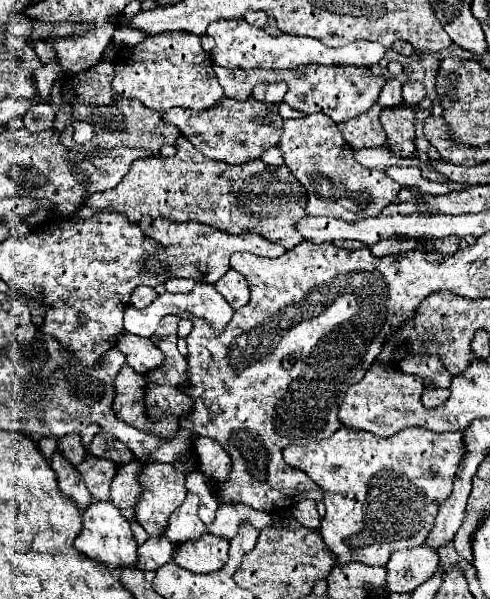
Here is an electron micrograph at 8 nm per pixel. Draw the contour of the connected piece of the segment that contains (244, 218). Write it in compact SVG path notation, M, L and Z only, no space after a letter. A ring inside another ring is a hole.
M184 136L176 144L178 154L172 158L150 156L134 160L124 180L108 190L88 198L96 210L116 210L138 222L142 216L170 218L176 222L202 222L222 232L244 234L256 232L286 250L292 250L304 238L296 224L306 216L306 188L296 180L288 166L270 166L262 160L250 160L240 166L206 158Z

